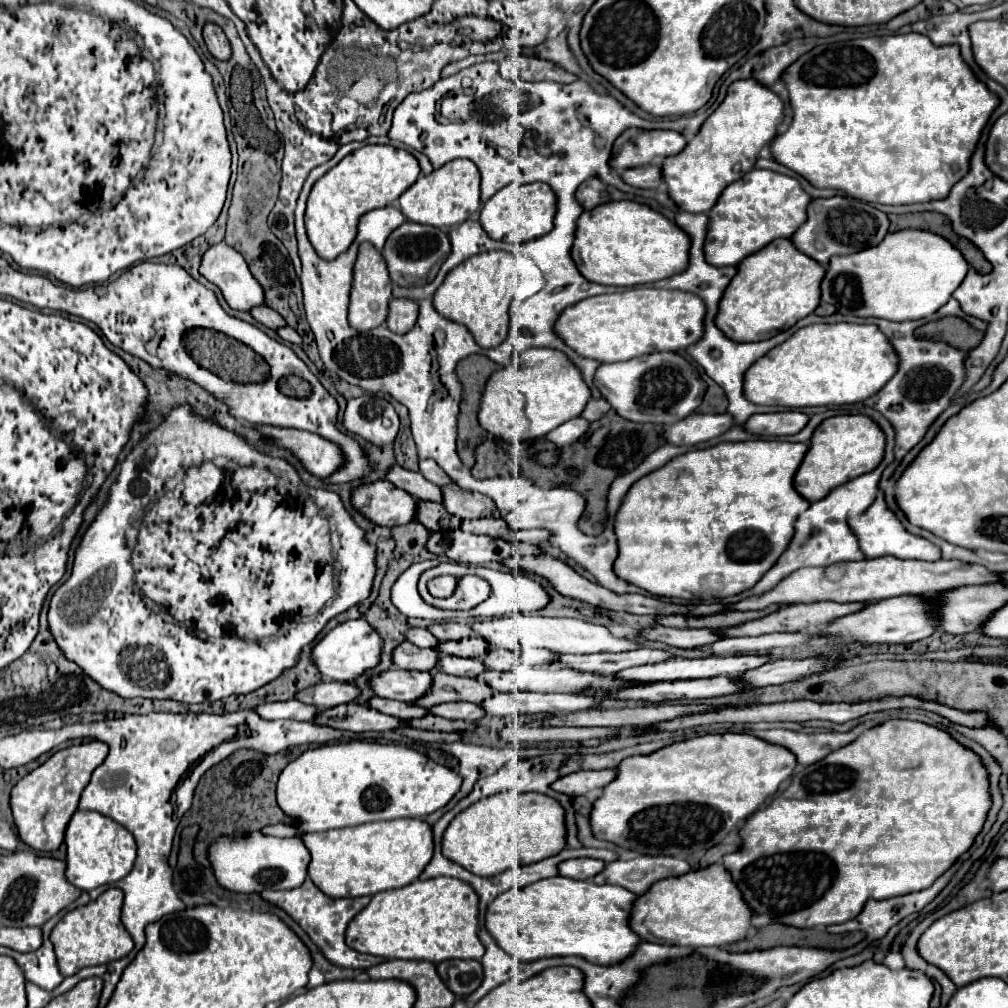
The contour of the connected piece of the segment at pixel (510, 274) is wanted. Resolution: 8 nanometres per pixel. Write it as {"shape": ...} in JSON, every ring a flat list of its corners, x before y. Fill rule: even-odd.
{"shape":[[493,250,471,256,469,260,465,260,465,264,459,264,453,272,449,272,449,276,445,276,441,288,435,292,433,298,435,310,449,320,465,324,469,332,473,332,481,348,495,348,497,344,505,342,505,336,509,336,509,306,515,298,519,278,529,278,531,296,541,292,541,288,545,286,543,272,525,254]]}

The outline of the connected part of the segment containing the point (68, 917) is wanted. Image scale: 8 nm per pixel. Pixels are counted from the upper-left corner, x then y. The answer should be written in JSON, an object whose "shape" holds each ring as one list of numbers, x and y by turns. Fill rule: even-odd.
{"shape":[[109,888,97,900,79,906,67,912,51,932,51,942,55,946,57,964,63,976,73,976,81,968,107,964,111,960,123,958,133,950,133,938,121,924,121,908,123,908,123,892,119,888]]}

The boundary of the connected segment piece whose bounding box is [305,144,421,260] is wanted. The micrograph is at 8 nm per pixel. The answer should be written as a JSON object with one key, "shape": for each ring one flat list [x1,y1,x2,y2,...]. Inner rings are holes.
{"shape":[[363,146,355,152,351,152,349,156,345,156,335,168,331,168,331,172,327,172,321,180,315,182,309,200,307,200,307,210,305,210,305,226,307,226,307,234,309,240,313,244,313,248,317,250,317,254,325,260,335,260,341,252,347,252,349,246,353,244,353,240,357,238,357,224,359,218,375,208,385,208,391,206,399,200,399,196,413,186,413,182,417,182,421,174,419,162,413,154,409,154,407,150,399,150,393,146]]}

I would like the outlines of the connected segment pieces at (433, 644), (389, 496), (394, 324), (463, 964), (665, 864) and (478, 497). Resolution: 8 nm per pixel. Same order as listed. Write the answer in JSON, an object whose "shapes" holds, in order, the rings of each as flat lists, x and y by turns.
{"shapes":[[[413,628,413,630,409,630,407,632,407,640,413,642,413,644,417,644,419,648,433,648,435,650,439,646,439,640,429,630,425,630,425,628]],[[389,480,365,482,353,490,353,506,377,526,409,524,417,516,419,500]],[[393,298,389,302,387,326,389,326,389,330,393,330,397,334,405,334,405,332,409,332,417,324,417,316,419,316,417,300]],[[445,960,437,964,437,972,455,996,469,996,483,982,479,960]],[[639,854,633,860,615,860,605,866,605,870,593,878,595,884,617,884,633,894,645,894,653,882,683,876,691,868,683,858,677,856,645,856]],[[457,484,443,486,441,490,443,490,443,506,453,516,459,516,463,520,477,520,491,518,495,512,493,500,489,500,485,494,457,488]]]}

